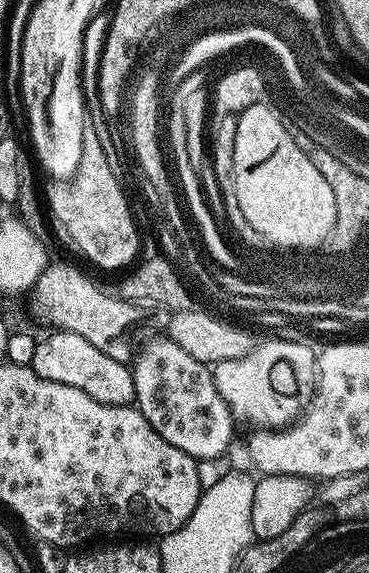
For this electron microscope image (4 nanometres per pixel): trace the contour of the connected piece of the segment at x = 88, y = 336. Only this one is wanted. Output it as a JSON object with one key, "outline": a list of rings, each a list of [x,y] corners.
{"outline":[[[51,262],[40,273],[38,280],[28,292],[30,298],[30,315],[38,323],[43,323],[46,329],[55,331],[71,331],[84,341],[92,341],[96,349],[108,353],[108,357],[125,360],[126,347],[117,343],[117,339],[129,327],[142,323],[146,319],[145,302],[124,300],[109,290],[101,291],[84,272],[70,263]]]}

